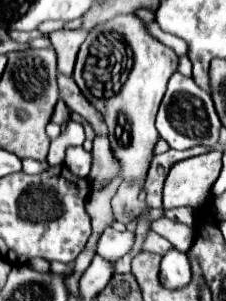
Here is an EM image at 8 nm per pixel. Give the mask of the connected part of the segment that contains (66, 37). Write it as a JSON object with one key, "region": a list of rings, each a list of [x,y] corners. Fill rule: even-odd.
{"region":[[[75,29],[75,31],[53,31],[51,33],[51,45],[57,53],[57,65],[59,65],[59,73],[71,75],[73,73],[73,65],[77,59],[77,49],[79,45],[85,41],[87,31],[83,29]]]}

